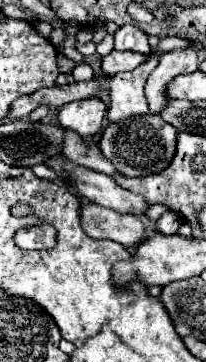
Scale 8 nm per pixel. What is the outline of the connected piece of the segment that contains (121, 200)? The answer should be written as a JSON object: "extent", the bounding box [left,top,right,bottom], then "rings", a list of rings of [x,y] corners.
{"extent":[46,156,150,216],"rings":[[[54,156],[46,164],[52,166],[54,170],[68,172],[74,178],[78,194],[104,208],[112,208],[120,214],[132,214],[132,216],[146,216],[146,212],[150,208],[150,204],[146,204],[146,200],[142,200],[142,196],[120,188],[106,174],[74,166],[62,156]]]}

